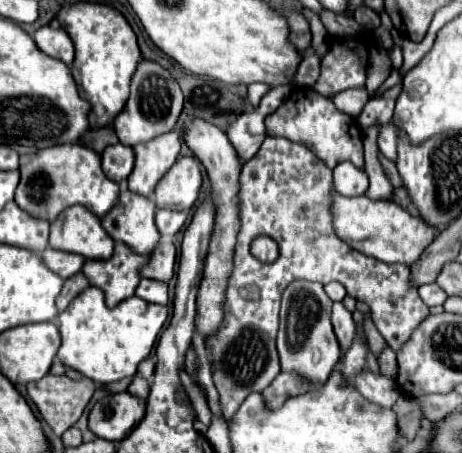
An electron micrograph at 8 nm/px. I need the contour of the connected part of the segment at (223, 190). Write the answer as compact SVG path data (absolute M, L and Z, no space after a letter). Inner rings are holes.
M193 119L185 125L185 143L195 153L195 157L203 163L207 169L209 181L211 181L211 195L215 203L215 225L209 241L209 253L205 257L203 267L203 279L197 293L197 315L195 315L195 329L205 337L213 337L217 329L223 323L223 305L225 305L225 291L227 283L233 271L233 253L235 253L235 241L239 233L239 175L241 175L241 161L237 157L237 151L233 149L227 135L217 129L215 125L209 125L209 121Z

